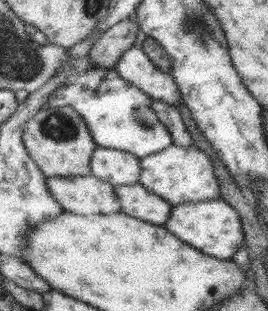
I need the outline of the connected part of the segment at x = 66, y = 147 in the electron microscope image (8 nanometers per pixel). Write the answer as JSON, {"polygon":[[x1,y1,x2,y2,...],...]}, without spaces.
{"polygon":[[73,106,49,107,27,122,26,148,47,176,91,176,91,160,100,148,85,119]]}

